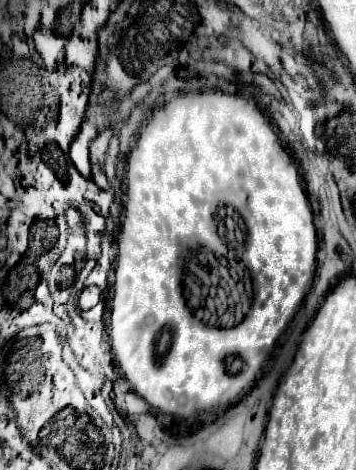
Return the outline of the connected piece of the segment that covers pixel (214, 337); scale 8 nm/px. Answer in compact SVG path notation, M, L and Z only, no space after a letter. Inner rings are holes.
M223 90L179 92L179 94L171 96L163 106L157 106L153 110L151 118L145 122L143 130L139 132L139 138L137 138L135 146L127 154L125 182L127 182L127 188L125 188L127 200L125 200L125 206L123 206L123 220L119 224L119 236L117 236L117 252L119 254L117 254L117 260L115 260L117 268L115 268L115 288L113 288L113 298L111 298L113 306L111 306L111 332L109 332L113 354L119 360L121 372L125 374L125 378L129 380L133 390L151 406L151 410L159 410L163 414L177 414L181 418L195 416L201 410L211 410L211 412L227 410L231 404L241 400L241 396L245 396L245 392L249 392L249 388L253 386L255 376L259 374L263 362L273 355L277 338L285 330L285 324L295 316L295 312L302 305L307 290L311 288L311 280L315 276L317 232L315 232L315 226L313 226L313 210L311 210L311 204L309 204L309 200L305 196L305 190L301 186L297 166L295 166L291 154L283 148L283 144L281 144L279 136L275 134L271 122L263 116L255 98L239 94L239 92L229 94L229 92L223 92ZM195 244L197 246L203 244L207 248L195 248L193 254L183 260L183 256L185 256L183 248L185 246L195 246ZM227 246L231 246L231 250L239 248L237 255L240 252L240 256L233 258L227 252ZM235 354L237 354L237 358L241 358L243 366L235 376L229 376L227 360L235 358Z

